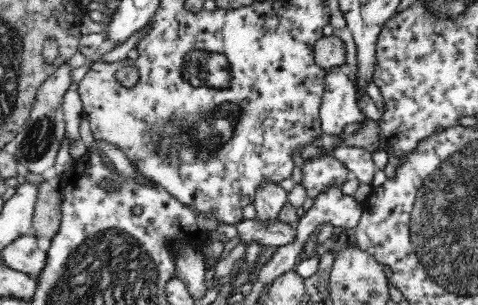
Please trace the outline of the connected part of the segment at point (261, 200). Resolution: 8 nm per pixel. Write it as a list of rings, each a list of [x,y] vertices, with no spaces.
[[[270,179],[259,183],[254,204],[257,210],[257,218],[261,222],[278,221],[279,211],[287,203],[287,191],[281,188],[279,184]]]

